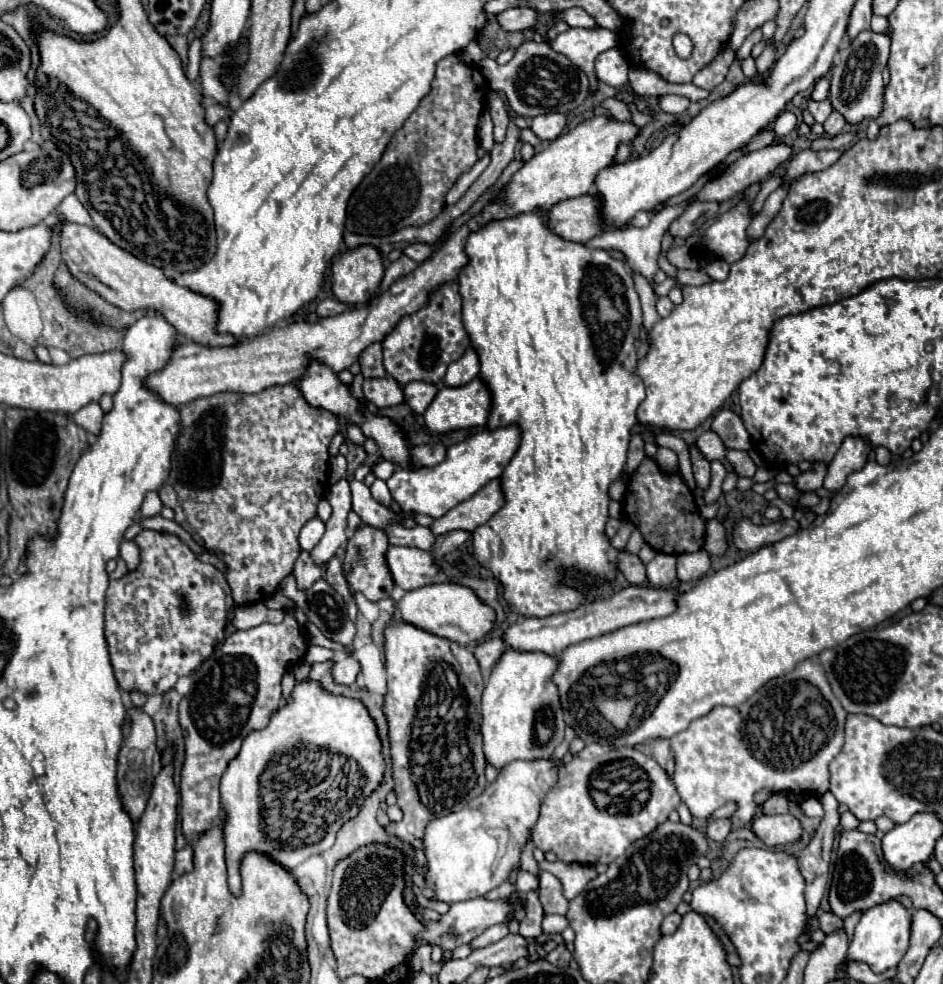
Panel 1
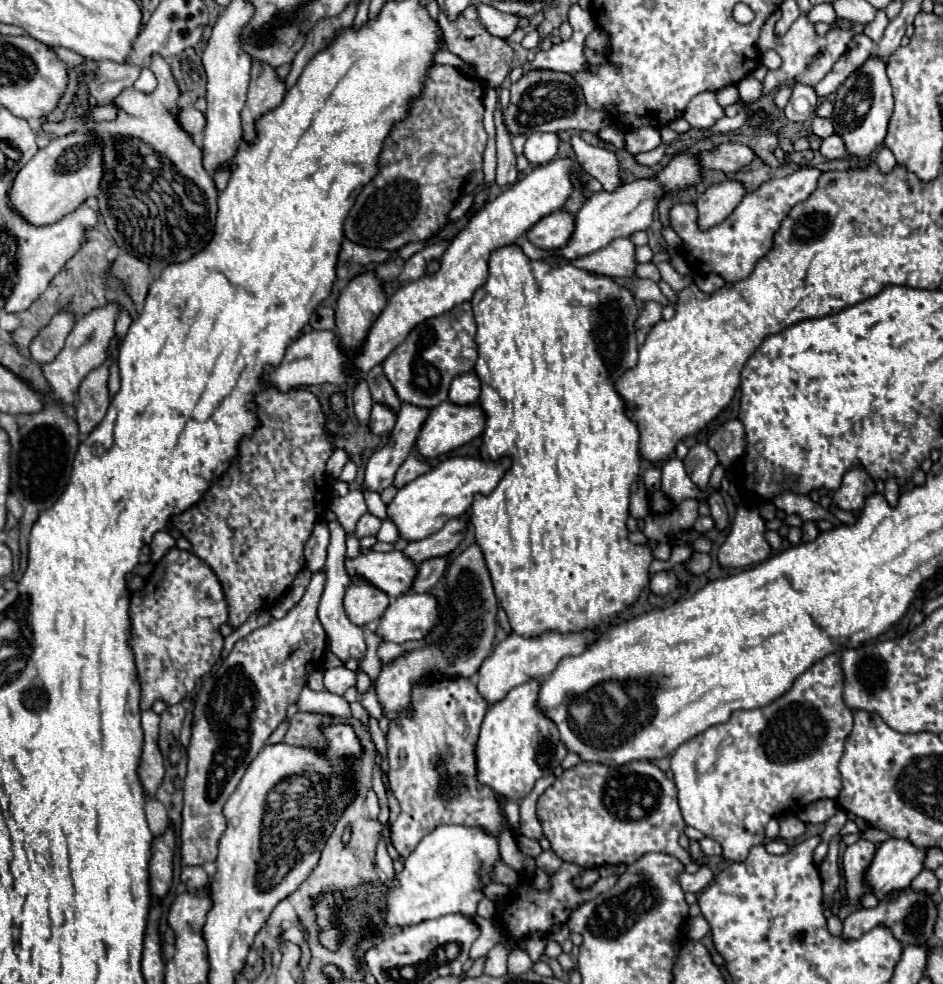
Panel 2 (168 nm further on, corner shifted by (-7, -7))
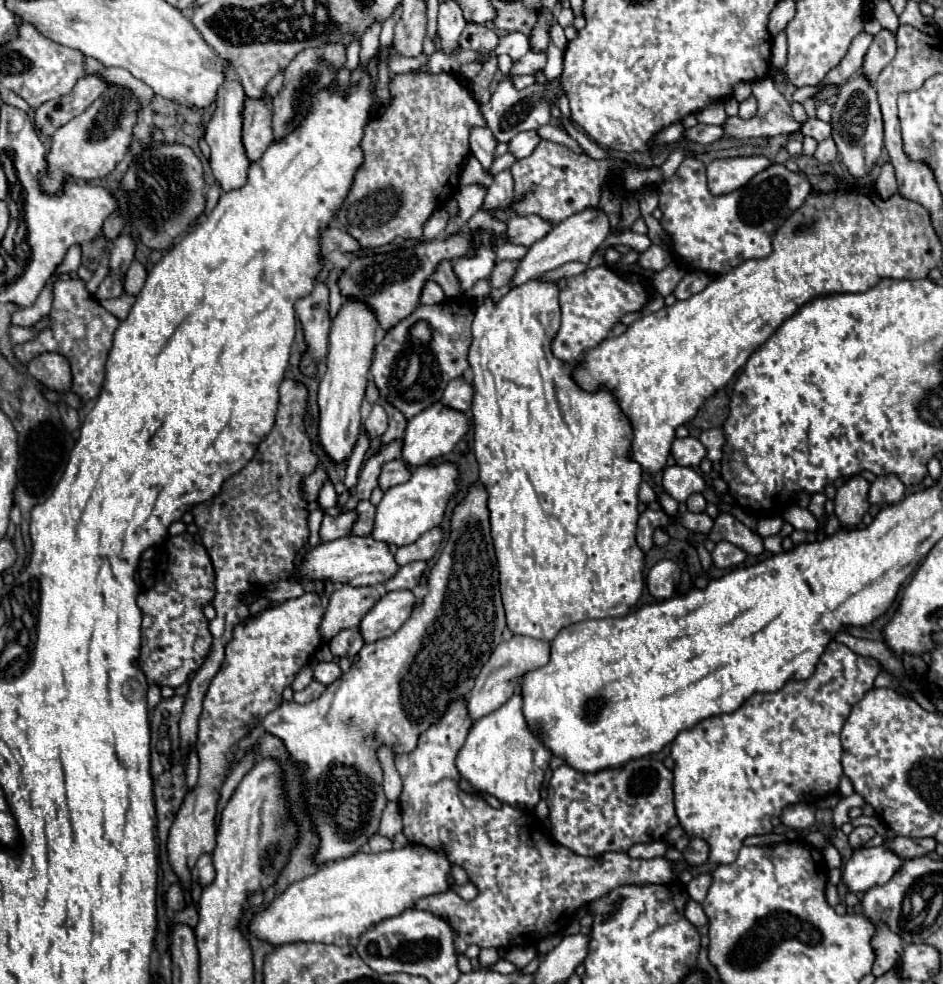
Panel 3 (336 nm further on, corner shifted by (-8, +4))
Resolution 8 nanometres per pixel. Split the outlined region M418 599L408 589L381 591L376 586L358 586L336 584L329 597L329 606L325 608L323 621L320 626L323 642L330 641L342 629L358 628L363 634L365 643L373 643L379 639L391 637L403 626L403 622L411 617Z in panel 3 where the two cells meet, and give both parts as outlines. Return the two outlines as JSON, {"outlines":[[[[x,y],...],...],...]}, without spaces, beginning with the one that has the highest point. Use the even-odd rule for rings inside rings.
{"outlines":[[[[336,584],[320,626],[323,642],[330,641],[342,629],[358,628],[381,597],[382,591],[376,586]]],[[[408,589],[383,591],[381,599],[358,625],[365,643],[391,637],[403,626],[403,622],[411,617],[412,610],[418,602],[413,592]]]]}

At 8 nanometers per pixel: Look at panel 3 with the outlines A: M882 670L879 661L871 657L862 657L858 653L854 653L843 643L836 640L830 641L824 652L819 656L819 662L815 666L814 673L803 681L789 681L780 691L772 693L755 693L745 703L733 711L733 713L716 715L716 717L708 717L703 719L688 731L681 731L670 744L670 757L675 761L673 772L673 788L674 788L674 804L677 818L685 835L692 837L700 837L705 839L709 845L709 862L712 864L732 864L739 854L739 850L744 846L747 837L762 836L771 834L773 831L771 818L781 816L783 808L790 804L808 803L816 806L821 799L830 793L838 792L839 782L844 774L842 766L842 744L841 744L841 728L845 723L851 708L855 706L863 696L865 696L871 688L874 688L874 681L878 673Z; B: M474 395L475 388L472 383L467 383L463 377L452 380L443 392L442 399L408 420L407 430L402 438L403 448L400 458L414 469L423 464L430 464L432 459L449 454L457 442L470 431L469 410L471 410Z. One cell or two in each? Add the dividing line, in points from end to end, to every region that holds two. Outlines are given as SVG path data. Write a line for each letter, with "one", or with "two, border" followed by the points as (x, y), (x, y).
A: one
B: two, border (440, 400), (452, 408), (468, 413)

